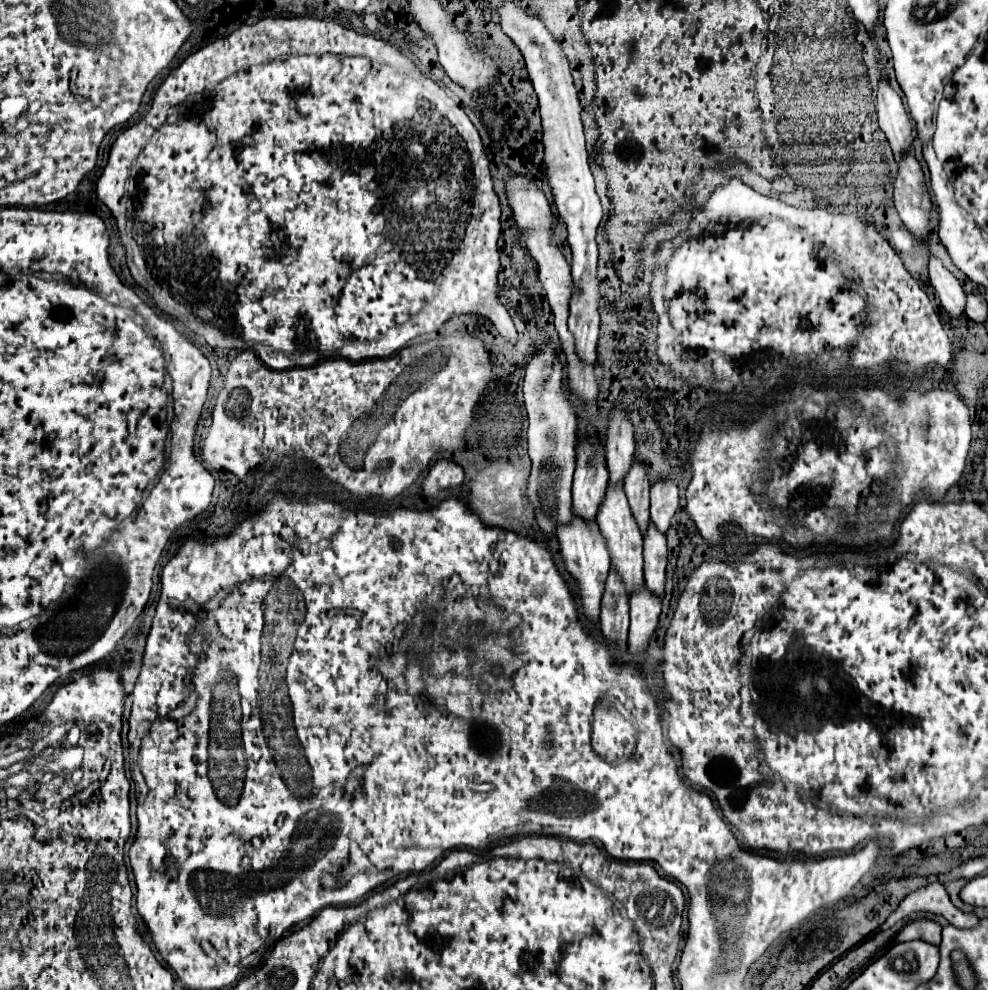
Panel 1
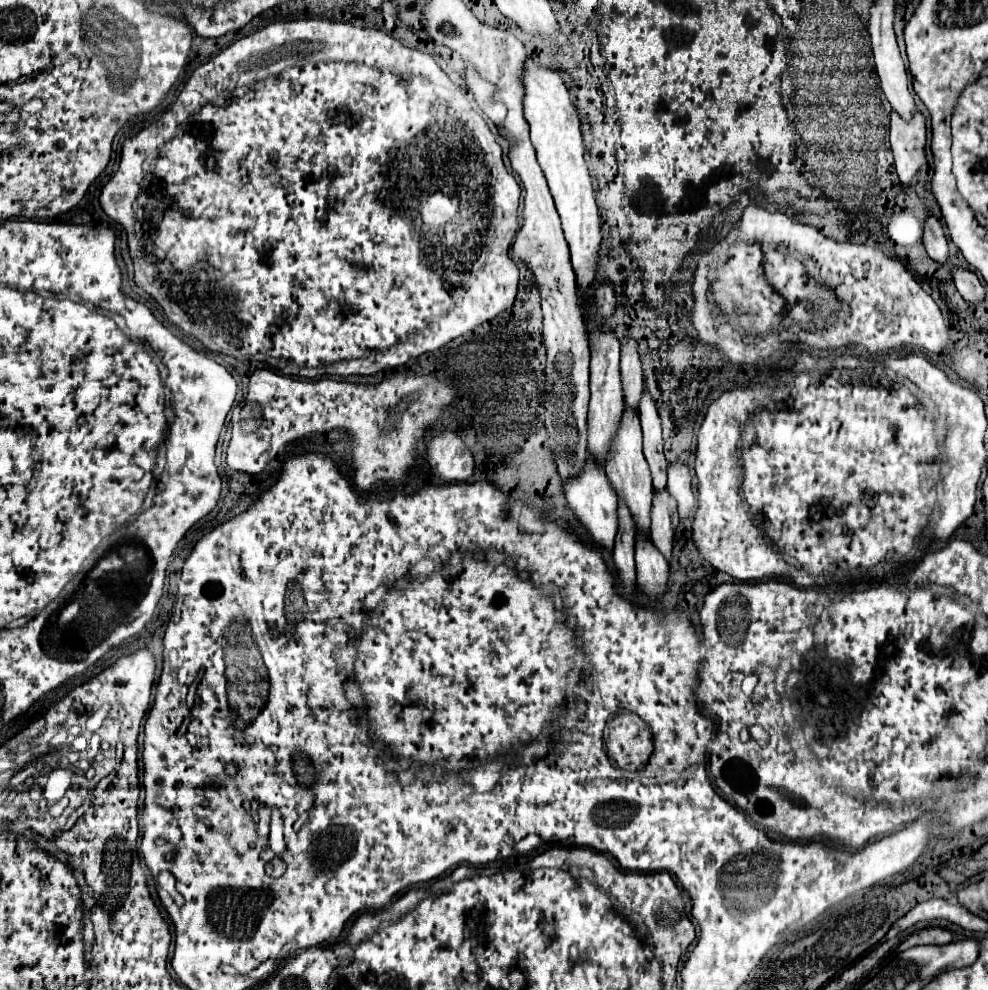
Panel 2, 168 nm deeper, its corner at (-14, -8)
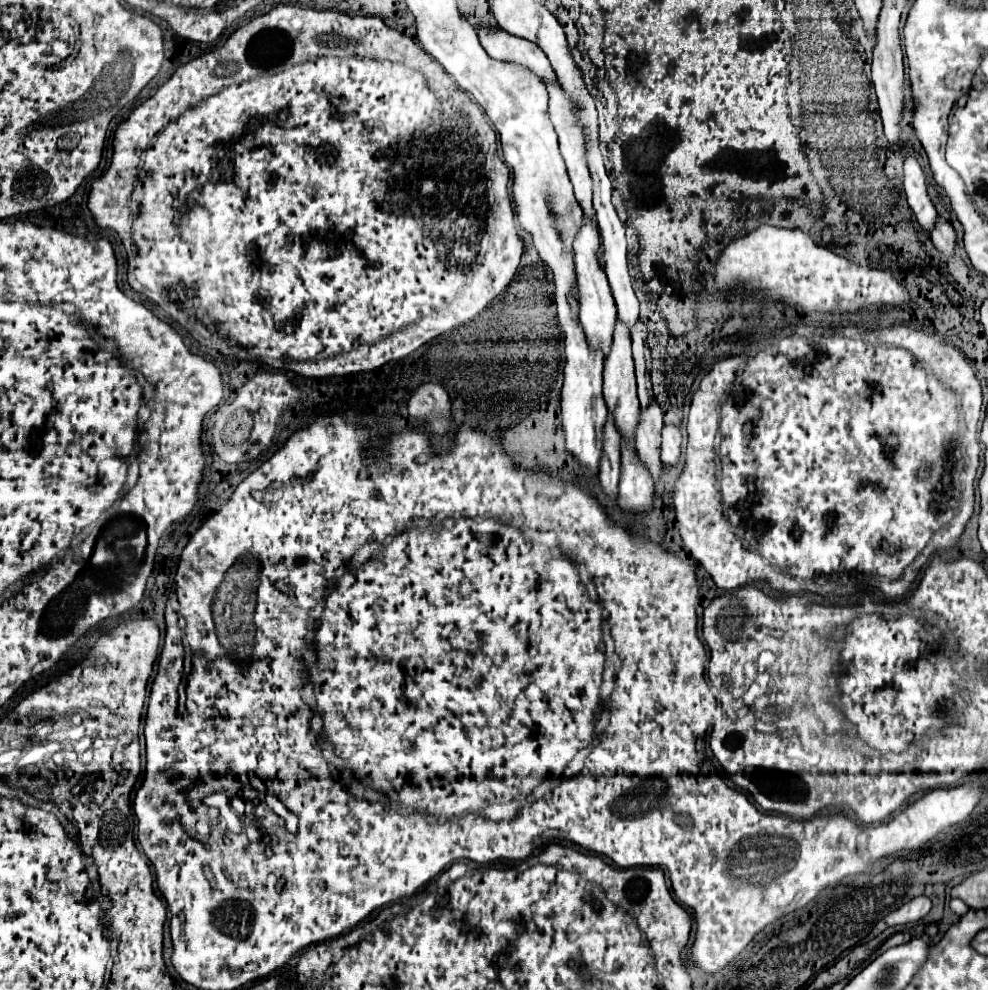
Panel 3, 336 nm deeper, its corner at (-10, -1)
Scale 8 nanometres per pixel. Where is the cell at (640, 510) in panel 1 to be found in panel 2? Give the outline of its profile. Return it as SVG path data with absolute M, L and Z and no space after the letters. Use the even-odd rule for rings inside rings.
M642 390L642 402L640 402L640 420L642 420L642 432L644 432L644 456L648 460L654 488L660 490L666 486L666 468L668 462L664 458L664 440L662 440L662 426L660 416L654 406L652 396L648 390Z

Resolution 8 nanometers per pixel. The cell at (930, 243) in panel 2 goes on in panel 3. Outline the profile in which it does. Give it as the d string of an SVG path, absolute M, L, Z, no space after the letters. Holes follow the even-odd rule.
M906 157L906 161L904 161L904 189L906 189L908 205L912 207L920 227L930 235L930 231L936 225L938 213L936 213L932 199L926 193L924 173L914 157Z

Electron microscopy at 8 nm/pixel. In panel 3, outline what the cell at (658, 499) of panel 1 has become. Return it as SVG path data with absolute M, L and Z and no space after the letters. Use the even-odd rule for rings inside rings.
M664 425L662 429L662 463L664 465L676 465L680 461L680 443L682 443L682 435L678 427Z

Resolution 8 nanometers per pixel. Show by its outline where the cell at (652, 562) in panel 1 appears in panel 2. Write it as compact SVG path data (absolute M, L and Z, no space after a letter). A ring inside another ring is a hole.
M668 488L654 492L650 518L652 518L652 526L650 526L652 540L654 544L658 544L658 550L662 550L662 554L670 560L672 538L674 538L674 530L678 526L680 516L676 510L676 500L672 500L672 496L668 494Z

